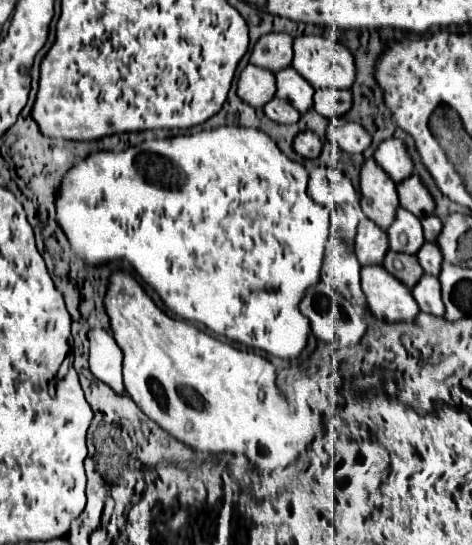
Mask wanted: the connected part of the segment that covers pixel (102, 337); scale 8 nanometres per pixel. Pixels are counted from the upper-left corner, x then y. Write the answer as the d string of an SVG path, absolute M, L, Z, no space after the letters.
M92 330L90 338L90 370L92 374L108 384L118 396L122 396L124 380L122 380L122 350L114 342L112 334L106 330Z

